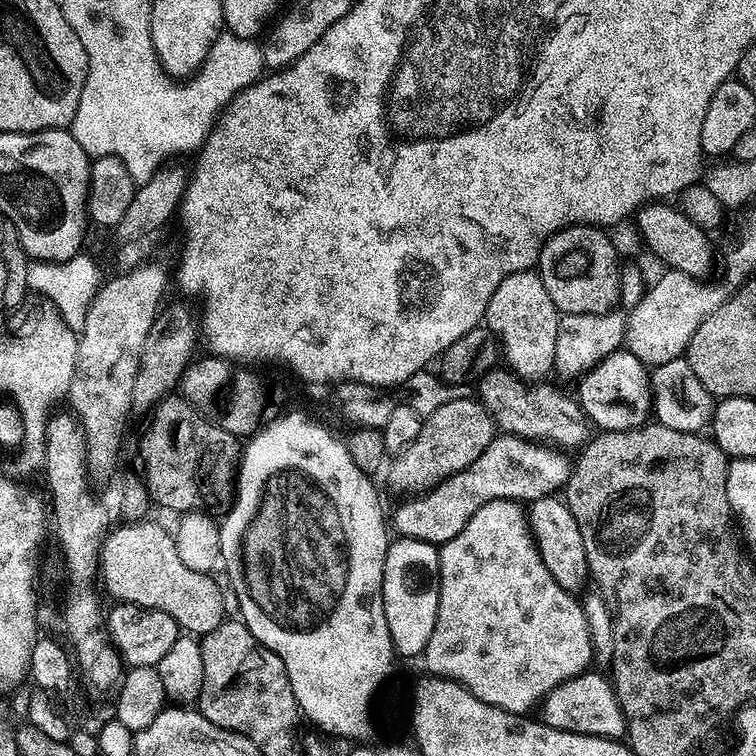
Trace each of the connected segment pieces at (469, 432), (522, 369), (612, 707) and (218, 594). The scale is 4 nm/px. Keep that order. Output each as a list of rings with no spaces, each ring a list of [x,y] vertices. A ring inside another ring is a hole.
[[[479,399],[448,400],[437,403],[436,409],[423,417],[424,425],[418,430],[418,438],[405,452],[399,453],[396,460],[387,465],[388,488],[392,492],[423,494],[446,478],[466,470],[486,446],[490,446],[494,435],[492,415],[485,410]]]
[[[529,270],[510,274],[510,278],[502,278],[502,283],[494,294],[490,294],[490,302],[486,306],[483,323],[498,341],[502,360],[521,381],[540,382],[545,379],[547,372],[554,369],[554,342],[558,340],[558,322],[562,313],[554,306],[550,294],[546,294],[546,286],[542,282],[539,271]]]
[[[585,670],[564,680],[550,690],[542,700],[542,719],[546,726],[563,732],[573,732],[583,736],[605,736],[607,740],[623,737],[626,732],[624,712],[616,697],[616,689],[609,677],[600,672]]]
[[[151,518],[121,525],[109,531],[100,549],[102,584],[104,580],[113,601],[162,610],[170,614],[185,633],[197,638],[210,634],[210,630],[224,623],[224,592],[215,575],[186,566],[186,562],[178,558],[175,539],[171,535],[160,536],[160,528]]]

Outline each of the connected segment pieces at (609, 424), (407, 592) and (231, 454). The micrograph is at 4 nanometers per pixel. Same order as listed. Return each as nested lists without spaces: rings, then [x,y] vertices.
[[[627,350],[612,352],[605,360],[598,361],[587,374],[580,377],[578,387],[580,387],[580,396],[578,395],[580,409],[595,427],[597,424],[597,429],[621,432],[641,428],[649,423],[653,415],[649,369]]]
[[[409,536],[393,539],[386,550],[382,602],[386,614],[386,626],[390,626],[390,638],[397,657],[419,657],[423,653],[426,642],[430,642],[430,634],[434,634],[434,622],[438,618],[439,593],[439,547]]]
[[[169,394],[156,405],[144,432],[140,456],[144,459],[146,491],[153,505],[161,504],[175,514],[203,510],[227,513],[236,495],[242,455],[241,441],[222,430],[179,394]]]

